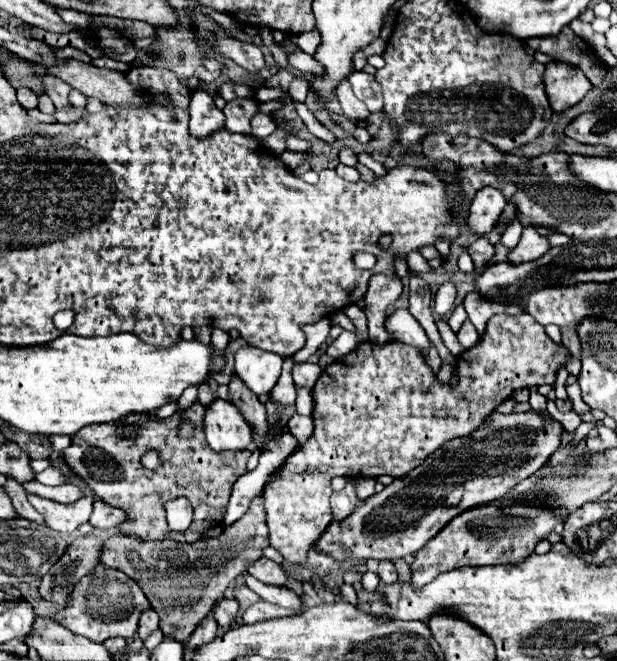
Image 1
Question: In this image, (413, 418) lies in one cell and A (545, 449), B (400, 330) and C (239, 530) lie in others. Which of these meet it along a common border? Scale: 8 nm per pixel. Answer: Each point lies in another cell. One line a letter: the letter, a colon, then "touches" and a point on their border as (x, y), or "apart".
A: touches (443, 444)
B: touches (410, 345)
C: touches (266, 518)

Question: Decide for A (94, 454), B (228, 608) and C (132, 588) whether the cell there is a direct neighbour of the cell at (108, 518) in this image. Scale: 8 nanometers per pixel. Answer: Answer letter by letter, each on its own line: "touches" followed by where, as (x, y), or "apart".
A: touches (115, 507)
B: apart
C: apart

